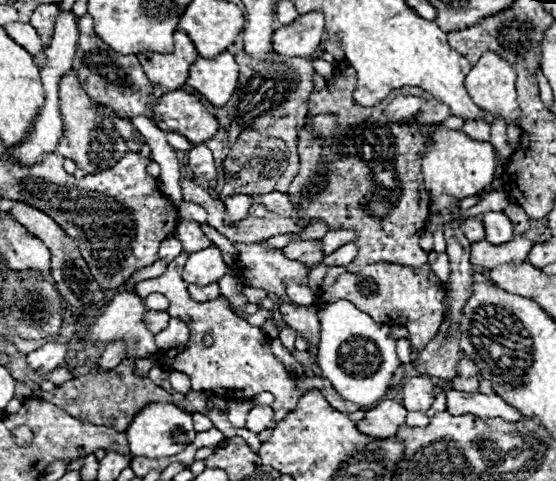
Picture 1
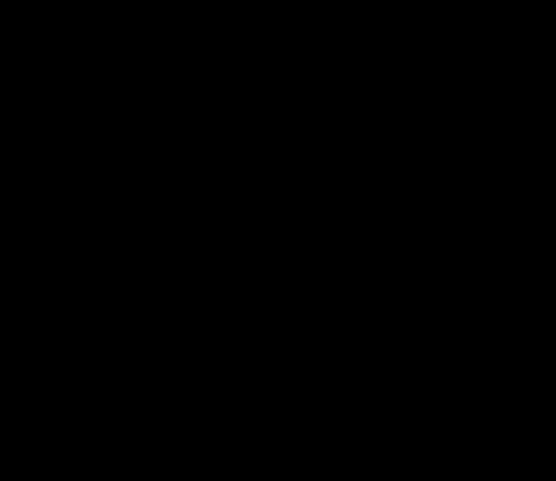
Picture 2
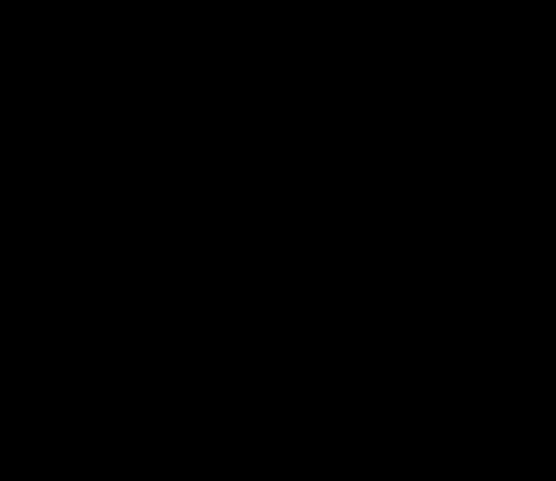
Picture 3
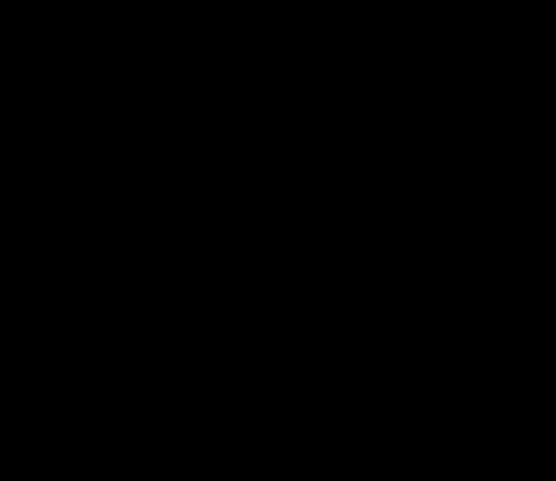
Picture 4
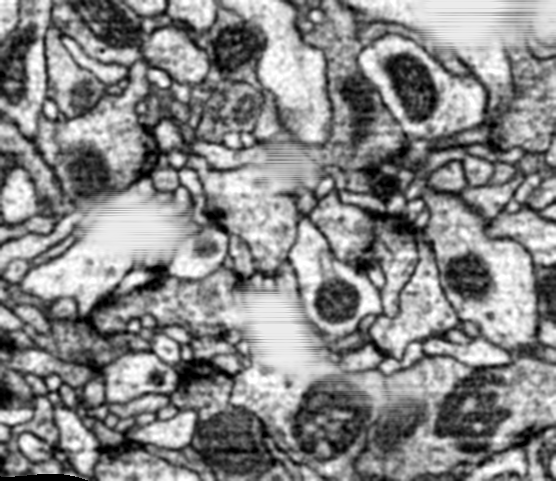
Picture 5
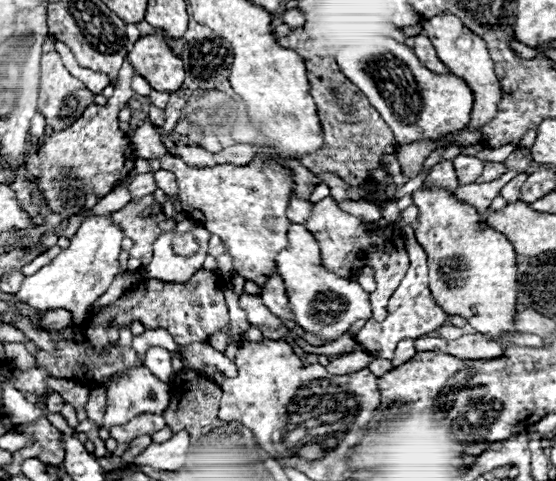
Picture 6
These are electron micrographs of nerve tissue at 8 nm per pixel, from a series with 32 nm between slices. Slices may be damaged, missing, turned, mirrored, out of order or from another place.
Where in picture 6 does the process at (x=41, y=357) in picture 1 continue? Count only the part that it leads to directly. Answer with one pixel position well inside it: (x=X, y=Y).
(x=78, y=277)

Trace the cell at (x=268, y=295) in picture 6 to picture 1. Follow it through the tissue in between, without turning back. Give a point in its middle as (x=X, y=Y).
(x=303, y=320)

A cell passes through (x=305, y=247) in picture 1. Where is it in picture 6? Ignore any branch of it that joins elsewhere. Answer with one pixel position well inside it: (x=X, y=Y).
(x=299, y=209)

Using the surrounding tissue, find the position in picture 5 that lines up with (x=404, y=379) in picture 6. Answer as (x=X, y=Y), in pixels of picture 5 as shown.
(x=413, y=382)

